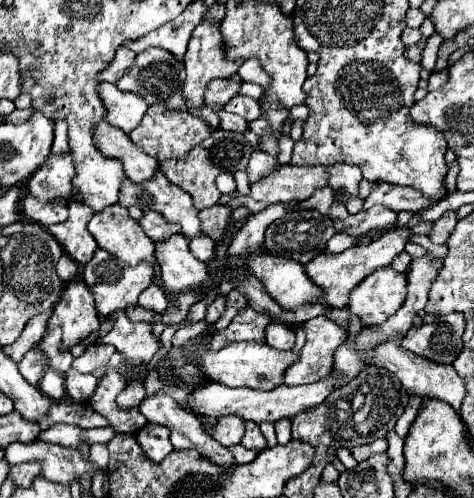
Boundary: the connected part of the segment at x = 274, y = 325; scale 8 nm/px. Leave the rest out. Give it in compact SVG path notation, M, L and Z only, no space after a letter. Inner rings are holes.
M273 319L265 327L265 343L271 345L271 347L275 347L275 349L289 351L293 347L293 343L295 343L295 333L285 323L279 323L279 321Z

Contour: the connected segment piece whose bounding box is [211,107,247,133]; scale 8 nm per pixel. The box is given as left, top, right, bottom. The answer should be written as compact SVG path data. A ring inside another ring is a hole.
M211 107L211 109L217 113L217 117L219 117L219 121L221 121L221 127L223 127L223 129L239 131L239 133L247 129L247 121L245 121L245 119L237 117L237 115L231 115L231 113L225 113L223 109L215 109L215 107Z

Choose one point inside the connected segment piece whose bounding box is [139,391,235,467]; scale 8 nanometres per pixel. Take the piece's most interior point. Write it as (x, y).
(186, 432)

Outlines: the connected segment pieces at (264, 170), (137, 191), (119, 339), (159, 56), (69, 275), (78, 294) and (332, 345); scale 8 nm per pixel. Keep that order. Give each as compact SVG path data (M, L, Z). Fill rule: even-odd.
M253 151L251 159L249 159L249 165L247 165L249 183L259 181L261 177L273 173L277 167L279 167L277 157L273 157L273 155L269 155L269 153L263 153L263 151Z
M157 173L151 181L141 185L131 183L129 179L123 181L119 203L123 207L137 205L139 209L151 209L161 213L169 223L177 223L181 227L181 235L187 239L195 239L201 235L201 221L197 217L197 209L187 193L183 193L173 183L165 181L163 173Z
M125 311L101 317L101 321L111 323L113 329L99 337L99 343L115 345L115 349L123 353L123 363L127 369L135 369L141 363L149 363L161 347L161 341L151 333L151 323L133 323L129 321Z
M145 49L135 57L135 65L117 81L121 91L131 91L141 95L149 105L167 105L169 109L185 109L185 101L181 95L185 81L185 67L165 49Z
M63 255L59 259L59 263L57 263L57 275L59 275L59 279L61 281L71 281L75 277L75 273L77 273L77 265L67 255Z
M71 281L63 291L59 303L49 317L47 331L61 329L61 351L69 351L73 345L81 343L101 325L99 315L95 311L93 293L87 289L83 281Z
M325 315L309 319L305 325L307 343L299 353L299 359L287 367L283 385L315 383L331 373L333 353L347 339L347 331L335 325Z

